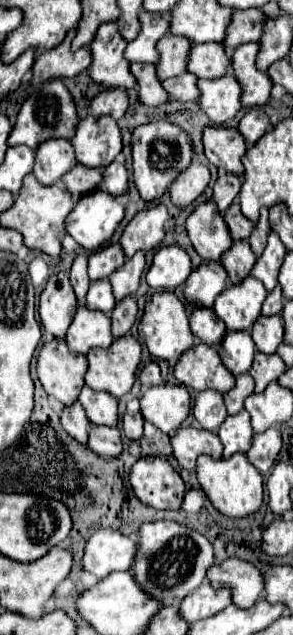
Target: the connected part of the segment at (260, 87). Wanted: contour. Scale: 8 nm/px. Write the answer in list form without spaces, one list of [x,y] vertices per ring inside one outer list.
[[[244,43],[232,53],[232,71],[242,87],[240,103],[242,107],[254,107],[264,105],[270,99],[272,81],[266,73],[260,73],[254,65],[258,43]]]

